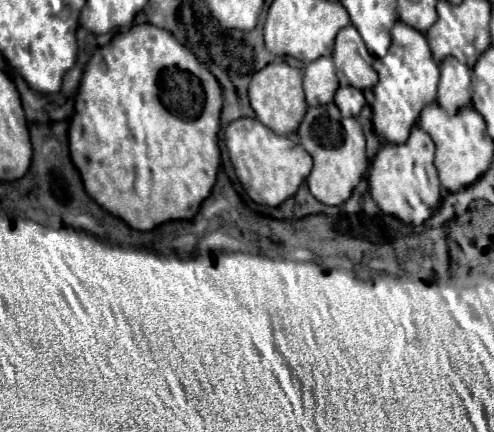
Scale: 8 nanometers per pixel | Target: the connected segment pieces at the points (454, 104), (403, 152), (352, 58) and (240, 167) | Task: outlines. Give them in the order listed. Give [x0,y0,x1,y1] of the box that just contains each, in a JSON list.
[[438,58,472,114],[367,126,438,226],[332,20,378,88],[226,118,312,206]]

